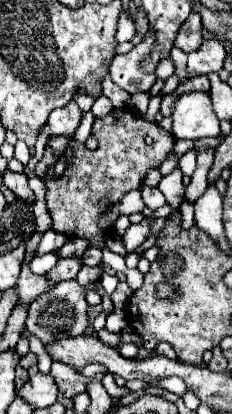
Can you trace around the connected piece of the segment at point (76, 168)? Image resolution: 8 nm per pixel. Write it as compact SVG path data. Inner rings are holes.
M126 107L126 111L124 109L112 109L108 115L96 117L94 119L94 127L92 127L92 135L98 141L98 149L90 151L84 143L78 143L78 141L70 139L66 151L62 153L62 157L66 157L66 169L64 169L64 173L60 177L56 177L54 175L54 165L50 165L48 171L46 171L46 175L42 177L42 181L46 185L46 207L50 211L50 217L54 219L52 229L60 231L60 233L66 233L70 237L86 239L90 243L90 247L104 249L106 247L106 231L98 227L98 221L112 207L116 207L128 191L132 191L132 189L140 191L144 187L146 173L150 169L158 169L162 165L162 161L166 159L166 155L170 153L170 149L174 145L174 137L166 129L162 129L158 123L144 121L144 117L138 117L128 107ZM146 135L154 135L154 145L146 145L144 143Z

